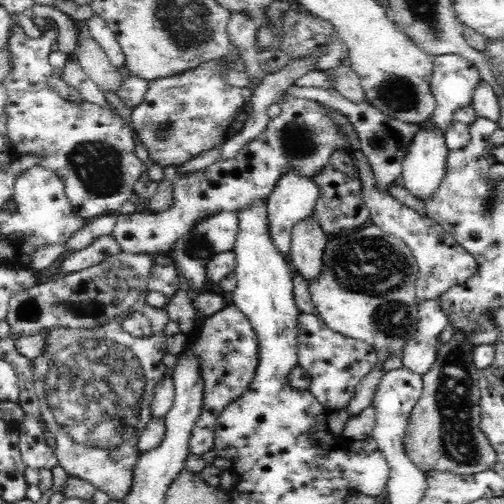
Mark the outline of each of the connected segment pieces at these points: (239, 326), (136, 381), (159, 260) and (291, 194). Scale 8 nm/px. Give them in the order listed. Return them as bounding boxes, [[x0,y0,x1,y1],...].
[[187,305,258,456],[32,293,170,502],[147,253,180,300],[268,172,319,257]]

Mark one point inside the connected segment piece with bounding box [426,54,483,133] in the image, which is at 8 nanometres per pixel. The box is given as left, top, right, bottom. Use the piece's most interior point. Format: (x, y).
(453, 80)

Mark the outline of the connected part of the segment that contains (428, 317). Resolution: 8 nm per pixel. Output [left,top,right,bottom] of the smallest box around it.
[399,298,449,374]

